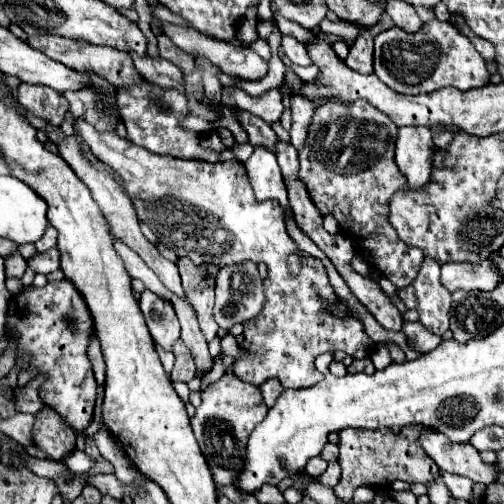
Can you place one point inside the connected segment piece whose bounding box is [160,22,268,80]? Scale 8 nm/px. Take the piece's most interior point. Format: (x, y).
(242, 62)

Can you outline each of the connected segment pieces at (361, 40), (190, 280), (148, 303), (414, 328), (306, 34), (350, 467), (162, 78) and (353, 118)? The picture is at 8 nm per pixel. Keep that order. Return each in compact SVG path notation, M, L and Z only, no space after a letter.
M362 28L354 46L350 46L348 58L344 60L346 66L362 74L372 74L372 50L374 50L374 36L370 34L370 28Z
M188 258L178 260L180 276L182 276L182 288L188 298L188 302L194 306L200 322L200 330L208 342L218 338L218 324L212 316L212 304L214 304L214 282L216 272L220 266L214 264L192 264Z
M150 290L142 292L140 310L146 318L152 340L164 350L172 350L172 344L180 338L180 322L172 304Z
M420 322L404 324L404 326L402 326L402 334L406 336L408 346L410 346L412 350L416 350L416 352L422 352L422 354L434 350L434 348L442 342L440 336L428 332Z
M274 15L276 21L280 23L280 32L283 35L288 35L296 38L300 42L308 42L310 38L314 38L314 34L310 30L306 30L298 23L290 21L281 15Z
M424 426L414 428L402 428L398 434L392 430L358 430L358 428L346 428L340 432L340 468L342 478L334 486L334 492L340 500L350 500L354 488L358 486L372 486L372 488L390 488L392 482L404 480L408 484L430 484L440 476L440 468L428 454L420 448L418 436L428 430Z
M130 52L136 70L140 72L140 76L146 76L148 80L152 80L154 84L162 86L162 88L178 88L184 90L184 76L182 70L178 66L174 66L170 60L164 60L160 56L136 56L136 52Z
M368 100L356 102L326 102L316 110L316 116L308 130L308 140L300 152L300 180L306 184L308 194L322 214L332 214L340 228L356 246L356 254L372 268L382 272L396 288L410 286L416 278L424 254L418 248L404 244L396 230L388 224L388 200L402 188L406 188L406 178L394 162L394 142L398 136L398 126L392 124L384 112L372 108Z

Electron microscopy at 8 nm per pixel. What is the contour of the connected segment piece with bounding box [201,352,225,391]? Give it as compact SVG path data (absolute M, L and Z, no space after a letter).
M221 352L214 358L212 370L201 379L201 391L204 391L207 386L218 381L224 375L223 358L224 355Z

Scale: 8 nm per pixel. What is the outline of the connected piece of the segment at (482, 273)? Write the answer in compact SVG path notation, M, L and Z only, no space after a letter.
M484 258L478 264L468 264L468 262L442 264L442 284L450 292L458 288L490 292L492 288L496 288L496 284L500 284L500 280L502 280L500 270L490 264L490 258Z

